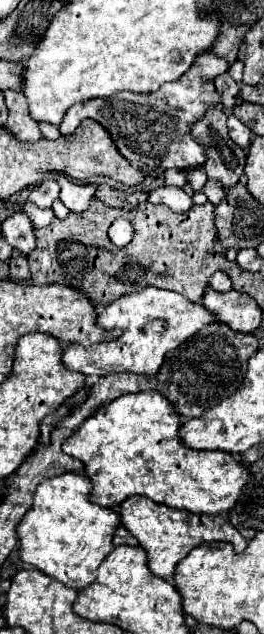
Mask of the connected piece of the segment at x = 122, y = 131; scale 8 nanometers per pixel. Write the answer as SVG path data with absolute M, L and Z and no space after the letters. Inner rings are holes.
M205 51L197 57L193 67L173 83L167 83L159 87L153 93L115 93L107 99L91 99L85 105L75 105L69 109L69 113L63 117L59 131L61 135L69 135L77 129L77 125L83 121L83 115L89 119L99 121L113 137L115 145L123 153L125 159L133 167L147 169L147 167L161 167L161 169L189 169L199 167L205 163L205 155L199 143L195 143L189 135L191 121L201 119L205 115L205 109L211 103L219 103L219 97L213 87L213 79L221 73L225 73L229 65L213 55L211 51Z

